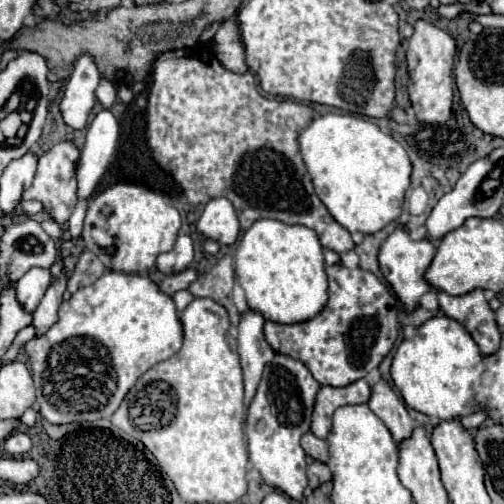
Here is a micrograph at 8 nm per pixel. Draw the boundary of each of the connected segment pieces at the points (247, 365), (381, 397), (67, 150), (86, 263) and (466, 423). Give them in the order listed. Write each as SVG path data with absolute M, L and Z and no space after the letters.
M247 309L245 313L241 313L237 353L241 357L243 379L245 379L245 405L249 405L249 401L255 395L265 363L269 363L275 355L275 351L269 347L269 343L263 337L263 323L265 319L259 311Z
M377 381L371 389L369 409L387 425L393 439L399 443L401 439L407 439L411 433L411 417L405 409L405 403L397 397L397 393L391 389L387 381Z
M61 141L61 143L53 145L47 153L43 153L39 157L35 181L25 191L25 199L37 199L37 201L41 201L43 203L43 209L57 223L65 223L69 219L69 215L73 213L75 205L77 205L77 177L75 177L77 159L79 159L79 147L75 143Z
M83 251L79 255L77 267L73 269L73 275L67 279L67 291L75 293L81 287L87 287L87 285L95 283L103 273L105 273L105 265L93 253Z
M477 411L477 413L471 413L471 415L467 415L467 417L461 417L461 425L463 425L465 429L469 429L469 431L475 431L485 419L487 419L485 413L483 413L483 411Z

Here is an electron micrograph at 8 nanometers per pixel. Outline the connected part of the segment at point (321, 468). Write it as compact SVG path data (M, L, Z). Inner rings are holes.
M313 461L309 467L307 467L307 477L309 477L309 485L311 487L319 487L321 483L329 481L331 479L331 471L325 463L317 463Z

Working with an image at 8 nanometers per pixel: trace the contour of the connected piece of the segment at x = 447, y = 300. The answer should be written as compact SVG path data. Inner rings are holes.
M475 289L457 297L439 291L439 307L445 311L445 315L465 325L483 355L491 355L499 349L501 333L483 289Z

